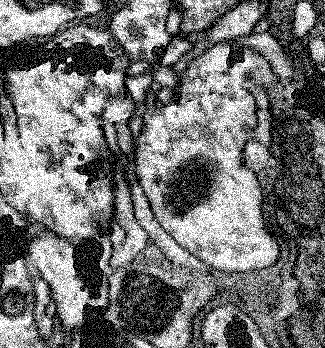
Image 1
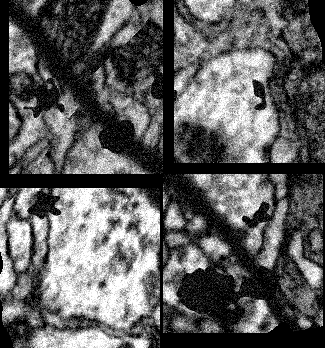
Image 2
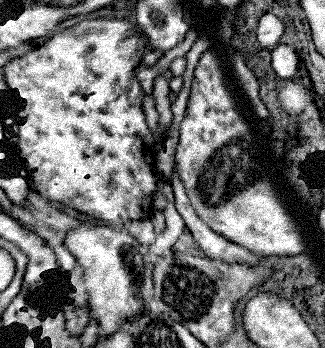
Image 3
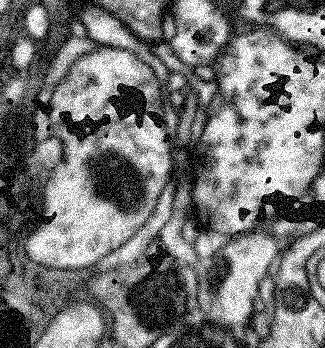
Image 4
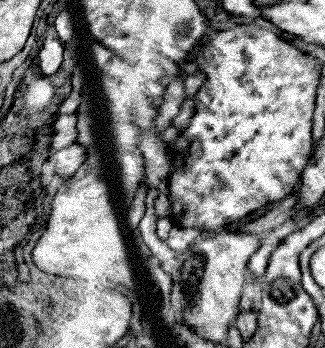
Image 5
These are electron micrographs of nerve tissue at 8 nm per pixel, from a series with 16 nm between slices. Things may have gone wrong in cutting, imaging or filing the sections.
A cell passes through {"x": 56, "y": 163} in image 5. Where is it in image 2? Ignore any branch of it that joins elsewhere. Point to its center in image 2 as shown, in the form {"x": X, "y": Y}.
{"x": 282, "y": 152}

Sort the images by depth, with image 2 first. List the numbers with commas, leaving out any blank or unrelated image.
2, 1, 4, 3, 5

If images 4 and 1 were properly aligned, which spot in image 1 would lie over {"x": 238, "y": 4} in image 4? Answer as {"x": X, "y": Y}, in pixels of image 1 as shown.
{"x": 103, "y": 0}

